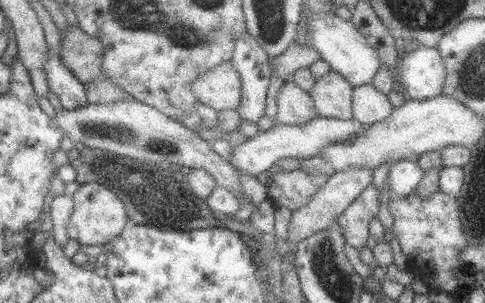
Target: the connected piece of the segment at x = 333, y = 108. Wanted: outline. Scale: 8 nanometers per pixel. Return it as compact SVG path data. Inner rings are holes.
M332 70L319 78L318 86L312 91L315 101L318 103L320 115L328 118L350 120L353 114L354 84L339 72Z

